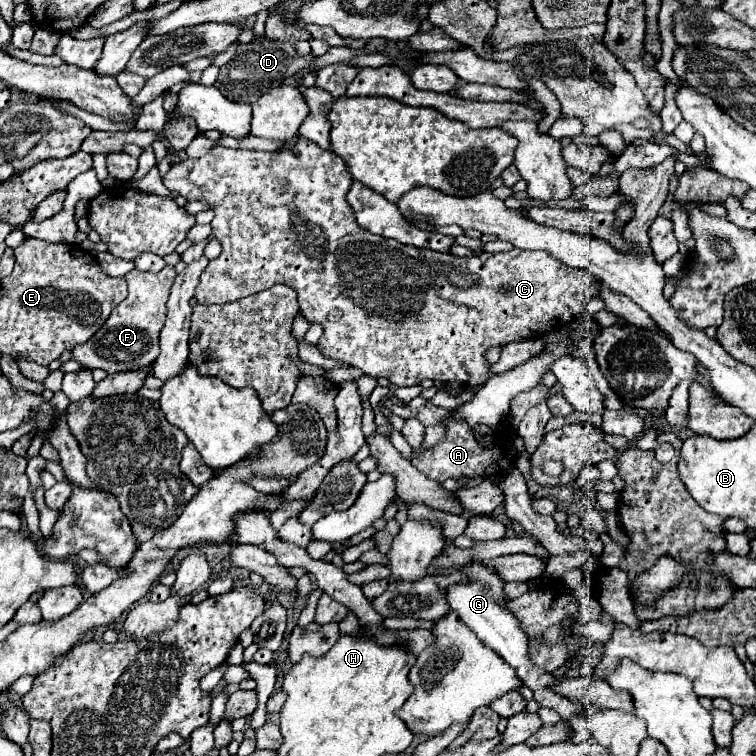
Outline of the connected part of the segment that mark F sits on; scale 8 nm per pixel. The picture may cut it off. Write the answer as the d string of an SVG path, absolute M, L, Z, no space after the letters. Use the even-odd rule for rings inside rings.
M166 266L162 272L140 272L132 270L124 278L128 282L128 298L120 302L106 324L84 344L78 344L72 350L72 358L80 362L84 368L102 368L108 374L124 372L124 370L138 370L144 366L150 366L160 348L158 348L158 334L164 326L166 316L166 300L170 294L170 286L176 272L174 266Z

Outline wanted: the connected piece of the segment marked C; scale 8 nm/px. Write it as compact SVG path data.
M300 138L298 144L292 150L282 150L282 152L260 152L260 150L232 150L224 146L216 146L210 156L203 156L198 159L187 158L170 168L170 172L164 176L164 184L170 192L176 192L184 196L186 200L198 200L210 204L210 210L214 210L214 220L210 222L212 226L212 236L222 244L222 254L212 260L206 270L200 274L200 282L196 286L196 300L200 304L224 304L232 300L240 300L244 296L252 296L260 290L272 288L274 284L286 284L296 290L298 302L300 302L300 312L310 320L310 322L320 322L324 326L324 334L318 340L320 348L328 356L336 356L338 360L344 360L346 364L360 368L364 374L374 376L374 378L388 378L390 384L396 386L414 386L420 384L422 380L438 380L438 382L462 382L470 386L482 386L490 378L490 364L486 362L486 352L490 348L502 348L504 344L510 342L520 342L520 340L534 340L540 338L548 332L560 330L564 324L572 322L580 312L584 312L584 306L590 298L598 294L596 288L592 288L594 276L590 272L584 272L580 268L570 268L560 264L556 258L552 258L546 252L528 252L528 250L510 250L510 252L498 252L498 254L472 254L472 256L454 256L454 254L444 254L444 252L432 252L416 246L406 246L396 240L388 240L384 236L376 236L356 224L354 212L346 202L348 188L352 184L352 176L348 176L348 168L344 160L340 160L334 152L320 148L316 142L310 142L306 138Z

